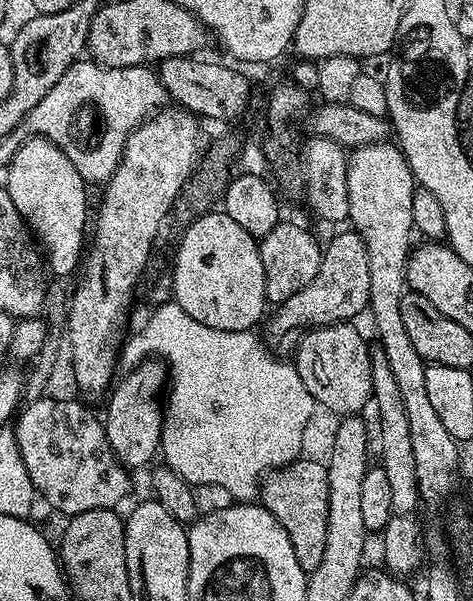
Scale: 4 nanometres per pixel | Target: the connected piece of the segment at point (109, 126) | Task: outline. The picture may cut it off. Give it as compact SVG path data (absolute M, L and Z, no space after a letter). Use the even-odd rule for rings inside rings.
M79 61L68 68L64 77L60 77L60 81L52 85L52 90L32 108L24 127L25 130L30 130L31 136L47 139L60 147L68 161L76 165L76 173L80 173L87 185L105 185L124 153L126 138L131 131L135 131L143 119L159 110L167 99L164 85L149 66L104 67L93 61ZM89 103L94 103L99 117L102 118L102 132L98 135L98 144L85 151L70 142L73 141L74 135L76 136L74 114Z

